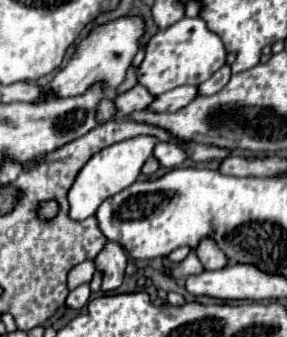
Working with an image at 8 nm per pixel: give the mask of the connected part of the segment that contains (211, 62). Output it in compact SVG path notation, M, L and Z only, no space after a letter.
M183 17L175 25L165 31L159 31L145 49L145 59L137 71L137 79L143 87L147 87L153 95L161 95L179 85L201 85L207 81L217 69L225 65L227 53L217 33L207 29L207 23L201 17L189 19Z

